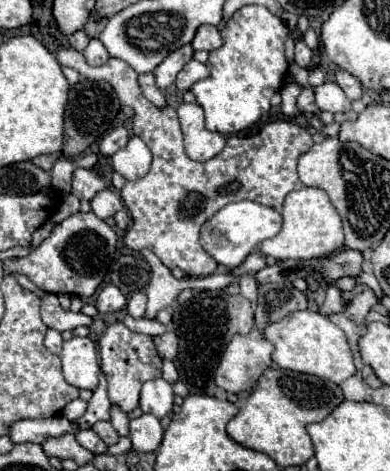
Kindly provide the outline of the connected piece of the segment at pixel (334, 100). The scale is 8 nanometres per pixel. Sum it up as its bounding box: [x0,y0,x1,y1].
[314,81,350,113]

